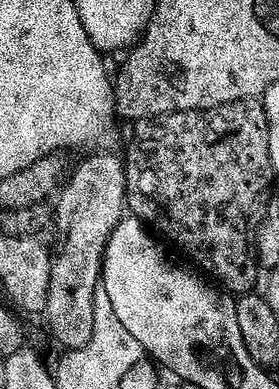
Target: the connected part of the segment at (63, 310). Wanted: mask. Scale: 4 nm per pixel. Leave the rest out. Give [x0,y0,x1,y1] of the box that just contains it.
[44,156,126,350]

